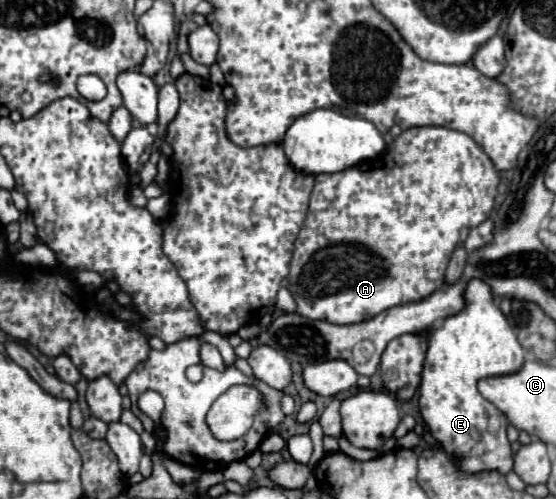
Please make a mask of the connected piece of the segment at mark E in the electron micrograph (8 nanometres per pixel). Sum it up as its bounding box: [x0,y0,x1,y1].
[419,278,525,474]

